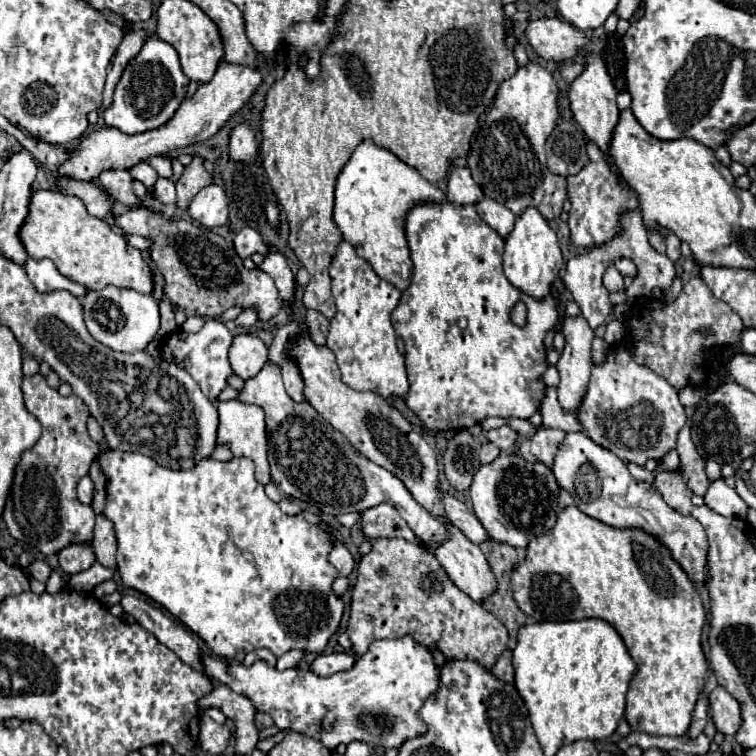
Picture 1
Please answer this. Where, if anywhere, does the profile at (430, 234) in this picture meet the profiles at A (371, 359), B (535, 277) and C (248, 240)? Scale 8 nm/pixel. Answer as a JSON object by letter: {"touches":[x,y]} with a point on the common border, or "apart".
{"A":{"touches":[392,313]},"B":{"touches":[513,284]},"C":"apart"}

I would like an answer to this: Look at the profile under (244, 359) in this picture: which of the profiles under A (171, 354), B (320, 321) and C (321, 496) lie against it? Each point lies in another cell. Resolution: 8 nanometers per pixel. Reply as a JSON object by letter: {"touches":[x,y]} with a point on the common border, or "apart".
{"A":{"touches":[228,357]},"B":"apart","C":{"touches":[257,372]}}

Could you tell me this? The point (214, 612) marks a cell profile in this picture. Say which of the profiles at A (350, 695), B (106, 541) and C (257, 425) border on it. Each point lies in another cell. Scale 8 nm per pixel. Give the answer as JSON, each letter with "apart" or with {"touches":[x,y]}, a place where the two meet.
{"A":{"touches":[223,658]},"B":{"touches":[115,537]},"C":{"touches":[254,467]}}

